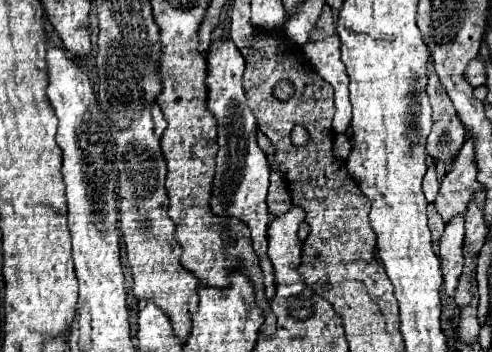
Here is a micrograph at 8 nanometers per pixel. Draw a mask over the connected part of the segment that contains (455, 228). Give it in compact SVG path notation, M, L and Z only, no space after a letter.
M456 214L446 224L444 234L440 238L440 262L446 296L454 296L458 278L462 274L462 242L464 242L464 216Z

